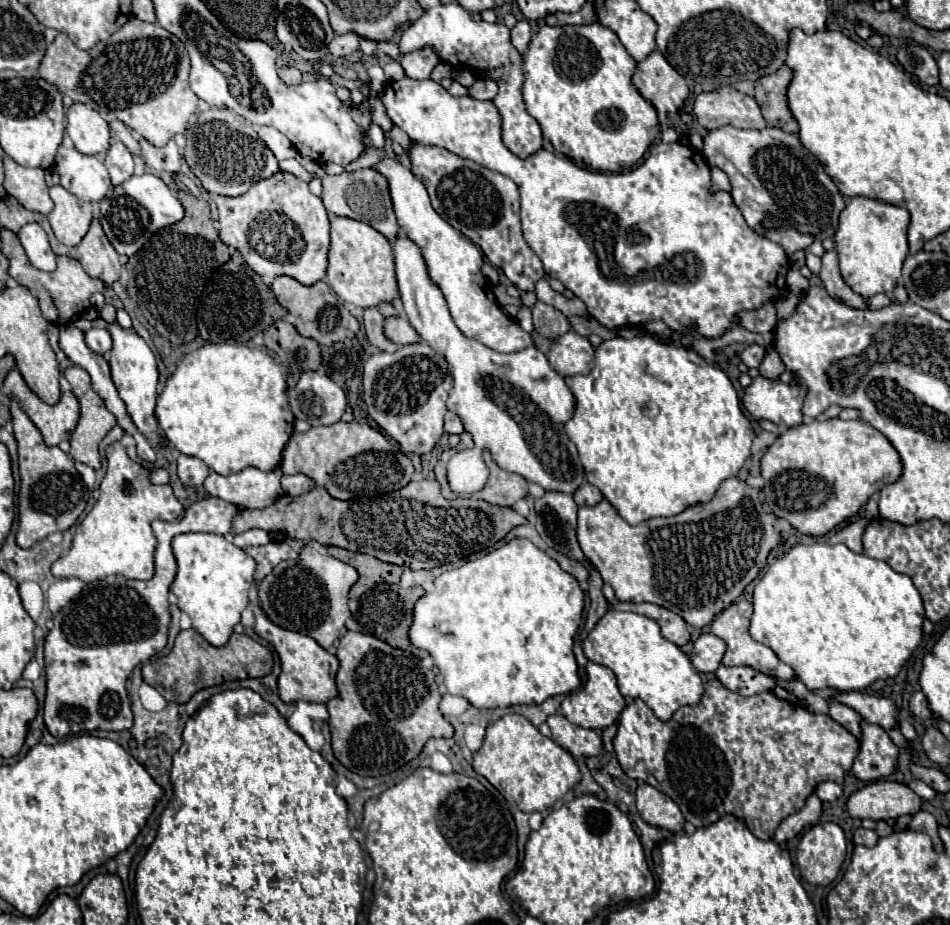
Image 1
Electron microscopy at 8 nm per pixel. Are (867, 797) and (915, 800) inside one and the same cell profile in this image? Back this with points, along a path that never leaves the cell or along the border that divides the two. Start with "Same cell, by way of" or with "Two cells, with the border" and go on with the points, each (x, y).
Same cell, by way of (867, 790), (912, 797)

